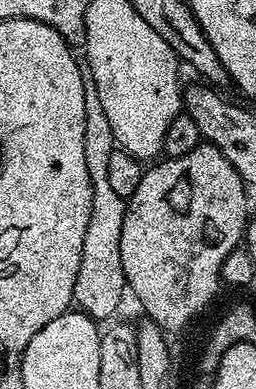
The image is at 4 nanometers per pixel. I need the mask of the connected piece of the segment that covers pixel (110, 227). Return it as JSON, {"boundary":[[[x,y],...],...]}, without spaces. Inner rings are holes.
{"boundary":[[[82,65],[81,75],[83,76],[83,88],[85,89],[85,123],[83,124],[83,157],[87,159],[87,172],[91,176],[91,188],[93,189],[93,199],[91,200],[91,220],[87,220],[87,232],[83,236],[83,256],[79,260],[79,276],[75,284],[75,292],[73,293],[73,301],[84,313],[88,314],[94,320],[102,320],[101,318],[109,318],[121,306],[125,294],[127,298],[127,287],[125,277],[123,276],[123,256],[119,256],[119,236],[123,236],[123,216],[127,205],[126,199],[120,198],[111,188],[111,183],[107,181],[107,163],[111,160],[111,152],[115,148],[113,133],[111,132],[111,124],[107,121],[107,116],[103,113],[103,104],[99,104],[99,92],[95,92],[95,80],[91,76],[91,68]]]}

